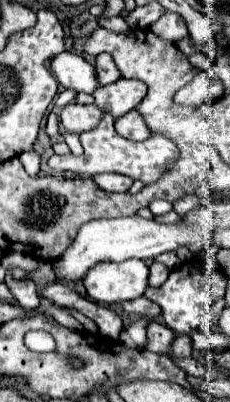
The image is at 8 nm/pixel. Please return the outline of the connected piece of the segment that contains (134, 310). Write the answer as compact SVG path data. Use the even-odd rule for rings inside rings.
M139 296L139 298L135 298L135 300L125 302L123 308L125 308L125 312L129 312L129 314L139 314L139 316L145 316L145 318L155 318L155 316L161 312L161 308L159 308L155 302L147 300L145 296Z

